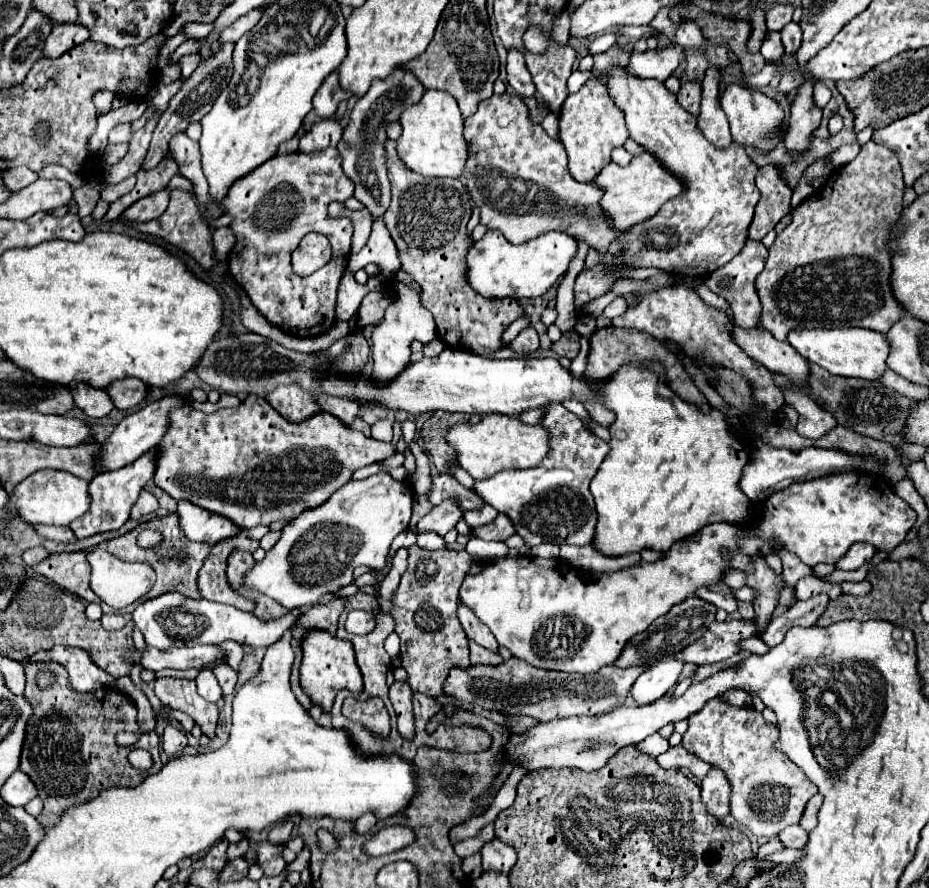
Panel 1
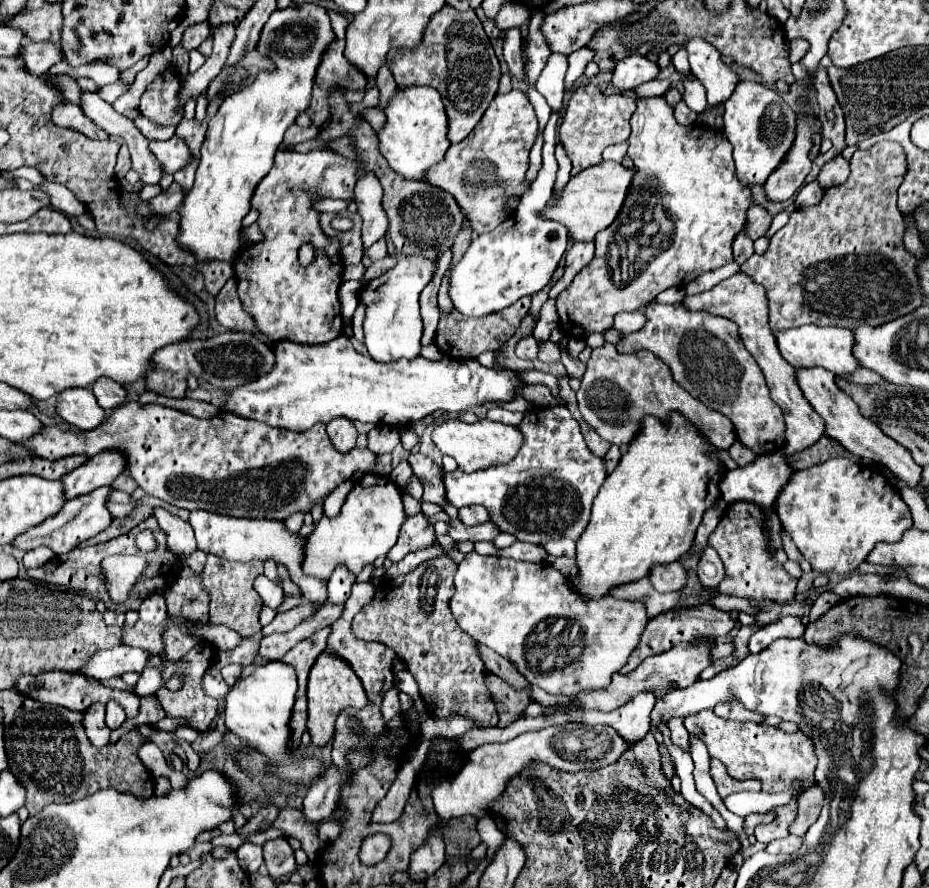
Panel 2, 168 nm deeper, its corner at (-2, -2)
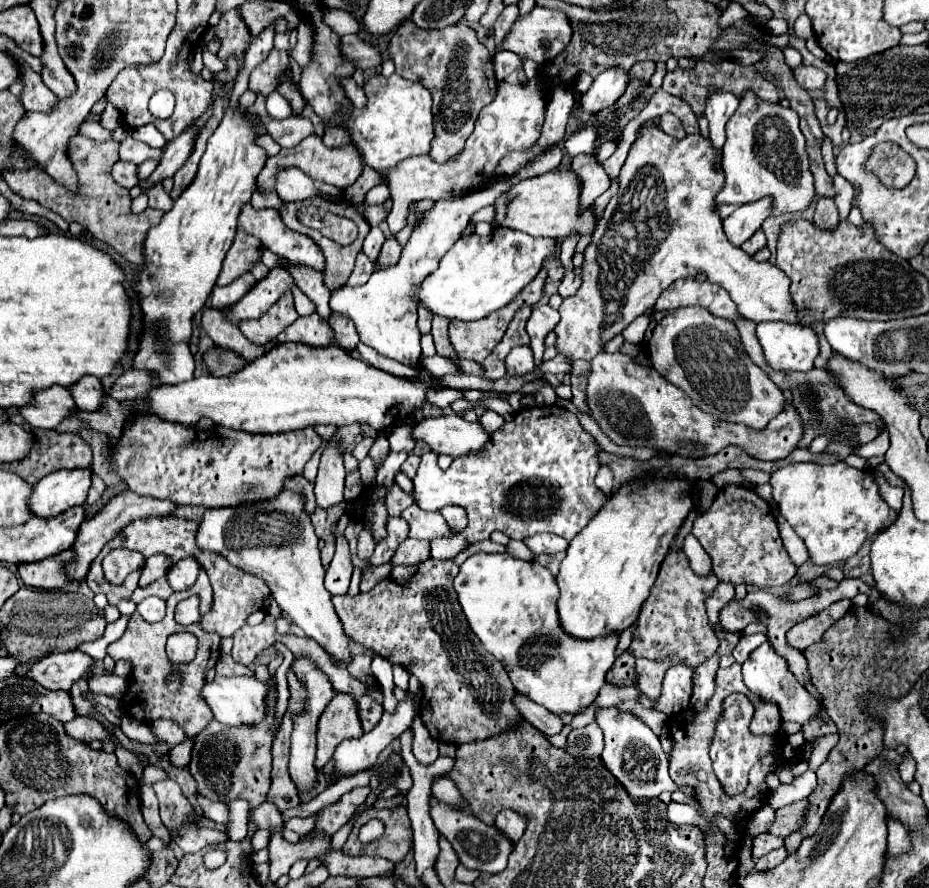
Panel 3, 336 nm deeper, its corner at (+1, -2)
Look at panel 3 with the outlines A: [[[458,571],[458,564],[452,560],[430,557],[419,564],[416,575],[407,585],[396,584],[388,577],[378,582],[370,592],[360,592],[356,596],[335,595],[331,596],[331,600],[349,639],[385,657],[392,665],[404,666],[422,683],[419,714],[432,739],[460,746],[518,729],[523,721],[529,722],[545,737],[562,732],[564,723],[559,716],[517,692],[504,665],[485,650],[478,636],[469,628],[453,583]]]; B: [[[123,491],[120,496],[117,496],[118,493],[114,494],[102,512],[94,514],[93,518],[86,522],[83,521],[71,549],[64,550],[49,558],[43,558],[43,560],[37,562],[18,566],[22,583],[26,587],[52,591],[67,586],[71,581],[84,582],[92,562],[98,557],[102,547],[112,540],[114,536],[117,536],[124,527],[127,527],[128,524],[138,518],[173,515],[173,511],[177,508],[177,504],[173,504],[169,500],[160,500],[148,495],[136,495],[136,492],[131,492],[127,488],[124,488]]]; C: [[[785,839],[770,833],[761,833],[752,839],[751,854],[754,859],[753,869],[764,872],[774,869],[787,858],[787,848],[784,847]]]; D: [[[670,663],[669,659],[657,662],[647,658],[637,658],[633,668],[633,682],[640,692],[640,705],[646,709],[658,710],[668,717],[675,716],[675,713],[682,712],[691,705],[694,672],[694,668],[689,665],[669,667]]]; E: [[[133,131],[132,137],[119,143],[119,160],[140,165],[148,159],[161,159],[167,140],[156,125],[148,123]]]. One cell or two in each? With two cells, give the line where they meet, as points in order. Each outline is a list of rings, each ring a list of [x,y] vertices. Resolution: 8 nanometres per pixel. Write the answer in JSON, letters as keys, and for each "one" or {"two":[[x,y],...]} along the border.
{"A":{"two":[[517,692],[514,697],[514,705],[523,720]]},"B":{"two":[[71,549],[72,557],[64,567],[65,574],[71,580]]},"C":{"two":[[783,847],[773,849],[754,859]]},"D":{"two":[[669,667],[665,671],[661,689],[655,699],[652,700],[643,692],[640,693]]},"E":{"two":[[132,137],[143,141],[147,145],[163,150]]}}

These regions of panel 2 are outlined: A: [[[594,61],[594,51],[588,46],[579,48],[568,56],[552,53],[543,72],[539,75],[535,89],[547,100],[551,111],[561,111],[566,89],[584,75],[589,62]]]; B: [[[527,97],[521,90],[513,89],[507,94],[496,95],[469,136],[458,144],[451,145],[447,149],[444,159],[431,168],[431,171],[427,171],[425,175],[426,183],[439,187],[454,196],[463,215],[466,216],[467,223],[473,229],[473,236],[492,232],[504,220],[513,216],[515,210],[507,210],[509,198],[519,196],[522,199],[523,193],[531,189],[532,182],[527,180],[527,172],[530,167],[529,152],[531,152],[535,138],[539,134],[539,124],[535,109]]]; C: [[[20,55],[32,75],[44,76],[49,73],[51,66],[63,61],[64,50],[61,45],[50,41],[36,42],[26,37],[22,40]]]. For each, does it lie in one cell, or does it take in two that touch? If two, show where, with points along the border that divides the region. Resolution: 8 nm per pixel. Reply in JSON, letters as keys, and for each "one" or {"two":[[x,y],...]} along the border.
{"A":{"two":[[568,57],[567,69],[563,76],[566,88]]},"B":"one","C":"one"}

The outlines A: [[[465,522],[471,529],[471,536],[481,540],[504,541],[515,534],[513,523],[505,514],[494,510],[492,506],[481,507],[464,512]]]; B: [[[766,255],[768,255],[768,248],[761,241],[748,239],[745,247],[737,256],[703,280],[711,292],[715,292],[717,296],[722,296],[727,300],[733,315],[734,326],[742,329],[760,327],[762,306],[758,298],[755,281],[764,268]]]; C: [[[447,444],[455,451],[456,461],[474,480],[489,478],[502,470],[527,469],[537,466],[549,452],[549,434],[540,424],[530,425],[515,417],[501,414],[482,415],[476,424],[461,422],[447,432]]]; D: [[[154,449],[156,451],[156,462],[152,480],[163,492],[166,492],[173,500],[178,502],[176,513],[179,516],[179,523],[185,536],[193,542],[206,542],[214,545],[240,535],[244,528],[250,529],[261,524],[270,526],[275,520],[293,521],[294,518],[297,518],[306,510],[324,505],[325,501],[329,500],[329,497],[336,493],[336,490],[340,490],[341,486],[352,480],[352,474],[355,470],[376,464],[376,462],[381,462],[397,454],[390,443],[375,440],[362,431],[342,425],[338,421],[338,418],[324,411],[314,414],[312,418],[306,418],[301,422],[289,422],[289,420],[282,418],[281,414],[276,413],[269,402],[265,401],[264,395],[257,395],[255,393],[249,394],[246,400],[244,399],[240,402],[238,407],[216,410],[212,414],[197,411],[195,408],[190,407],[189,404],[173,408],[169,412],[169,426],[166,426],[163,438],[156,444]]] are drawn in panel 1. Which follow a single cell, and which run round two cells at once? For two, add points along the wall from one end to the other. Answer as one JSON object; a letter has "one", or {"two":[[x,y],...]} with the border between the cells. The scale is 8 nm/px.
{"A":{"two":[[500,513],[489,523],[472,528]]},"B":"one","C":"one","D":{"two":[[178,502],[180,500],[191,501],[205,509],[227,517],[242,529]]}}

